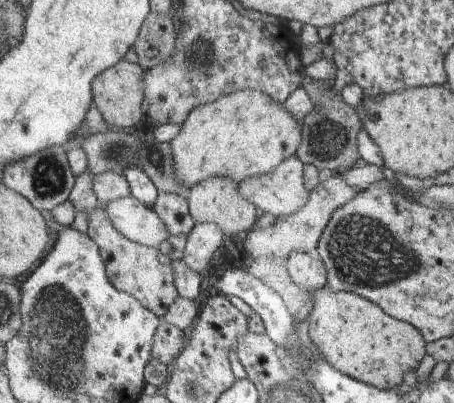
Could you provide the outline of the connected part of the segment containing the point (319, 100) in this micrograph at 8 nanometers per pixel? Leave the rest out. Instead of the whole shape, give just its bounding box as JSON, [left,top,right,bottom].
[297,77,364,173]

